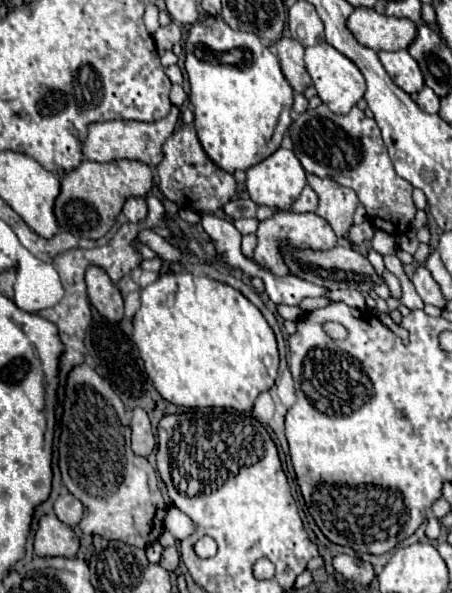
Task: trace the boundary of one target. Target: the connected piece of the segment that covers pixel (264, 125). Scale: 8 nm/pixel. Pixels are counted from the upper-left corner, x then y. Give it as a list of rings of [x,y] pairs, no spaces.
[[[208,16],[190,28],[186,40],[186,72],[190,80],[190,102],[194,106],[194,128],[198,120],[198,140],[204,152],[222,170],[234,174],[236,170],[248,170],[262,160],[262,152],[274,136],[284,104],[292,102],[294,90],[286,82],[278,58],[260,44],[256,34],[232,30],[220,16]]]

